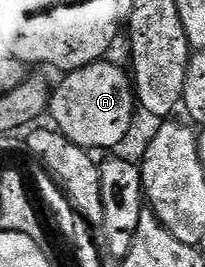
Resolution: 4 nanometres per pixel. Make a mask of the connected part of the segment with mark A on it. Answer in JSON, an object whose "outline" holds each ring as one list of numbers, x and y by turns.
{"outline":[[90,63,76,71,66,72,57,83,51,98,50,114,55,114,58,130,70,137,79,147,115,147,127,139,135,123,137,90,132,76,115,63]]}

